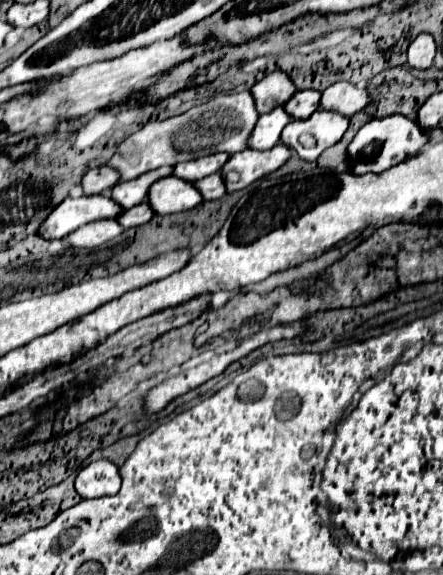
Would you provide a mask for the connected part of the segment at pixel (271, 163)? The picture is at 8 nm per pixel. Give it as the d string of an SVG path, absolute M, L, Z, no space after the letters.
M277 143L269 151L247 149L243 153L231 155L227 165L221 169L223 181L227 185L227 193L245 189L247 185L255 183L257 179L277 171L281 165L289 161L289 157L291 157L291 149L281 143Z

